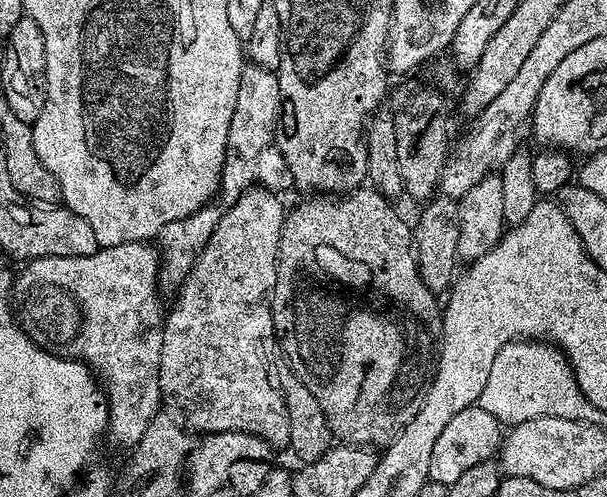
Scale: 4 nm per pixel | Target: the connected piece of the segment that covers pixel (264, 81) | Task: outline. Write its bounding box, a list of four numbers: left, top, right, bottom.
[220,64,294,206]

